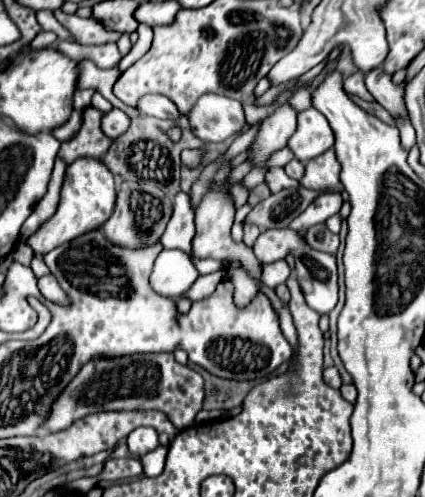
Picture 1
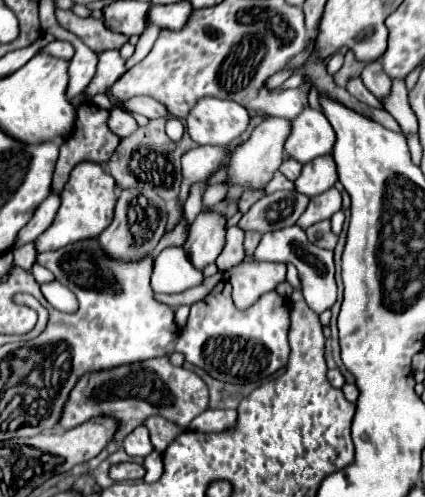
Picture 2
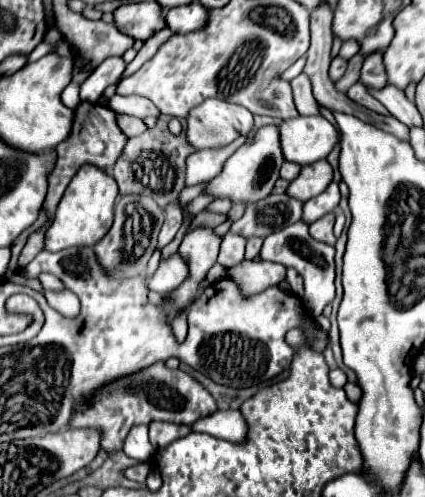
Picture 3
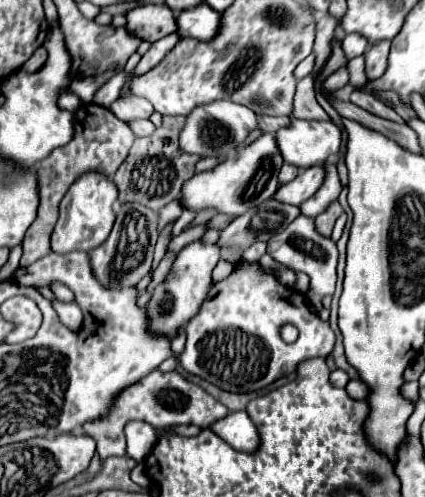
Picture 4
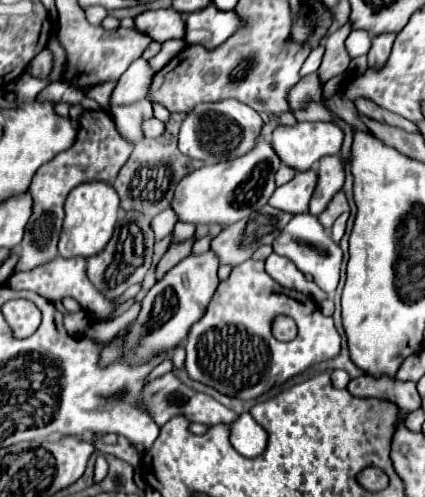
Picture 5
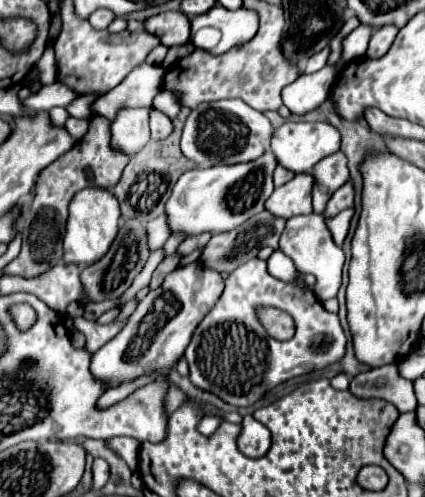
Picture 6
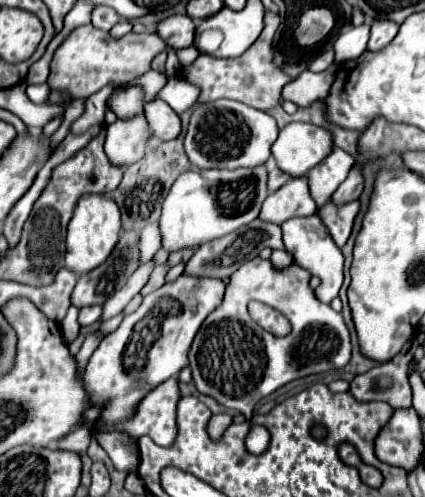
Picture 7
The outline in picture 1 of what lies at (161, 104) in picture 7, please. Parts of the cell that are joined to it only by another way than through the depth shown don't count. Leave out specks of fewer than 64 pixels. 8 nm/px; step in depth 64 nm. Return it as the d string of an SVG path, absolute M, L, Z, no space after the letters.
M112 108L104 118L102 118L102 130L106 136L122 136L126 130L128 130L128 124L130 124L130 118L118 110L118 108Z

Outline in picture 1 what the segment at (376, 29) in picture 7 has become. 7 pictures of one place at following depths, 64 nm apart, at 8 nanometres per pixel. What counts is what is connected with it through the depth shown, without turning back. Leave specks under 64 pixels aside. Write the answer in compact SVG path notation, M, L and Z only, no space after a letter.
M374 68L366 74L366 88L376 98L378 104L382 104L394 118L398 114L406 114L404 101L406 82L396 85L392 76L386 74L382 68Z

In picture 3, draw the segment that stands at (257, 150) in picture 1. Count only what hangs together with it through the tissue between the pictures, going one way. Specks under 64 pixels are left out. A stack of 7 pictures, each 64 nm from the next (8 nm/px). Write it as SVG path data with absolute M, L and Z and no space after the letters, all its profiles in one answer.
M264 126L260 128L252 140L248 140L242 148L238 148L224 164L222 172L214 176L212 180L204 182L202 194L214 196L216 200L228 198L232 204L254 204L264 200L272 194L276 180L280 178L280 166L284 162L282 150L280 150L280 134L276 126Z

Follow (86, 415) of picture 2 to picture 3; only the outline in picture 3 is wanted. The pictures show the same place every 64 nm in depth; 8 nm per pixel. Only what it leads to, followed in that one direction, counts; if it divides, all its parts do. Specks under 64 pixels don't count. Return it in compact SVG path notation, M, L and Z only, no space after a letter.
M158 362L142 372L136 372L132 376L126 376L122 380L116 380L112 384L108 384L106 388L102 388L96 396L94 396L94 402L90 408L78 408L74 418L72 418L72 424L70 428L94 428L94 430L100 430L104 440L102 440L102 450L110 450L110 452L118 452L122 450L124 446L124 438L128 434L128 430L134 426L134 424L150 424L150 422L174 422L174 424L188 424L192 426L196 420L200 418L206 418L210 414L218 412L218 406L216 406L216 400L212 398L212 394L202 386L198 384L192 376L188 376L186 372L182 370L170 370L164 366L164 362Z

